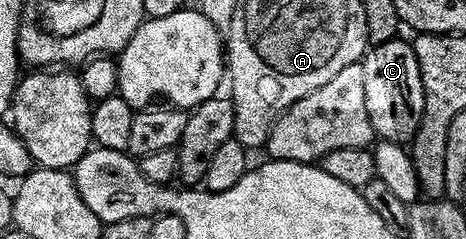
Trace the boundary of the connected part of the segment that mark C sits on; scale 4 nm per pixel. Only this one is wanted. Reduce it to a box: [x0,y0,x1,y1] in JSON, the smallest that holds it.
[362,38,424,144]

